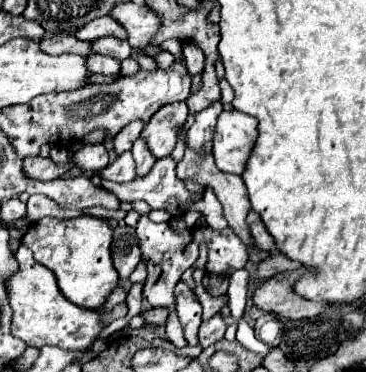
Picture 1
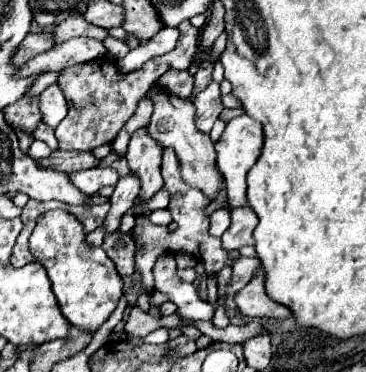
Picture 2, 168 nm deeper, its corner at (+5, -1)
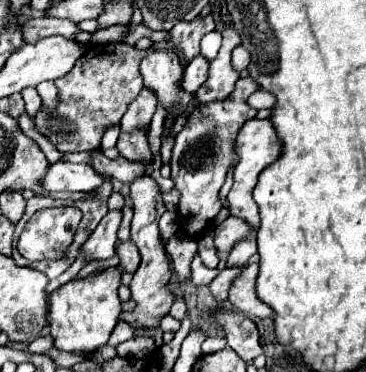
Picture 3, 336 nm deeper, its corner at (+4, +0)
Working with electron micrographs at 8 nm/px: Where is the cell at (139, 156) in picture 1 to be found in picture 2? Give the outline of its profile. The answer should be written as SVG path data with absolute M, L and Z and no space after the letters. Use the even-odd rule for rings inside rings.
M134 172L120 178L120 182L114 188L114 194L110 196L110 206L112 208L110 208L110 212L106 216L106 222L104 222L106 232L118 230L122 216L134 206L138 192L140 192L140 180Z

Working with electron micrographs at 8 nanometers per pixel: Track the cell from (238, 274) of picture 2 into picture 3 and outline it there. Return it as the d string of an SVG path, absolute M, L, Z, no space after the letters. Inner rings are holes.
M241 267L223 269L223 271L209 283L209 291L211 291L211 295L213 295L219 303L223 303L223 301L227 299L227 291L229 291L233 279L239 275L239 271L241 271Z

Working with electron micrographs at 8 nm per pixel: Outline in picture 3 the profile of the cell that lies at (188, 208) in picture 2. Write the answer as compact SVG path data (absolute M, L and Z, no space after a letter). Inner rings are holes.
M241 77L231 95L227 95L225 99L219 99L219 101L211 101L205 107L199 105L189 115L185 127L177 133L175 147L173 147L173 159L171 159L171 179L181 193L179 215L181 215L183 227L193 239L201 237L203 229L209 227L213 217L223 207L223 203L219 199L219 189L225 181L227 171L231 167L235 167L235 163L237 163L237 155L235 155L233 147L235 147L239 129L243 127L245 121L249 121L257 115L257 111L247 105L247 99L251 93L255 93L259 89L261 87L257 85L255 79Z

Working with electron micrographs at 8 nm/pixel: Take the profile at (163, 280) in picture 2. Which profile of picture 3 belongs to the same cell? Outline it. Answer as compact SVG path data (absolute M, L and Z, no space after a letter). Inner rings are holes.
M198 254L193 259L193 265L191 265L191 273L193 273L193 285L209 285L217 275L219 275L218 269L209 269L203 265L201 257Z

